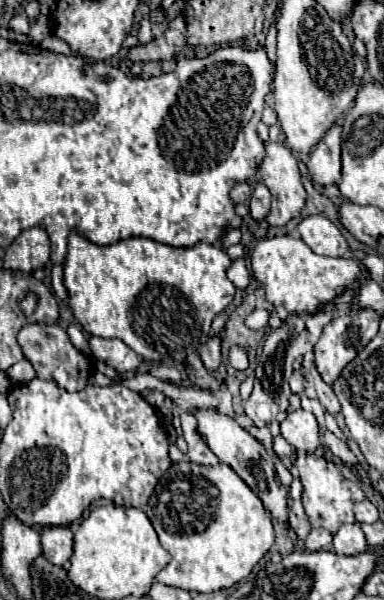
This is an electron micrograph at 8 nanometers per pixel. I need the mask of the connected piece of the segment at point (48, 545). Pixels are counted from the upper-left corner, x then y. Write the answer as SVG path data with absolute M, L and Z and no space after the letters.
M45 527L41 533L43 555L57 565L65 565L73 555L73 533L69 527Z

